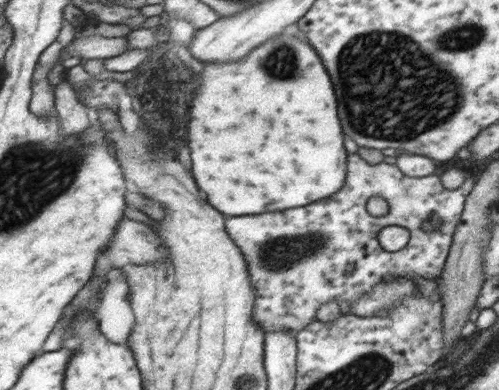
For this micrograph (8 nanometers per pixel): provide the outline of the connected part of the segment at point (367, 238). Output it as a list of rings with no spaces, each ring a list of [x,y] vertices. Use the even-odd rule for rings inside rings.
[[[350,154],[348,164],[348,178],[344,188],[330,196],[326,201],[314,202],[302,208],[272,212],[272,214],[250,214],[246,216],[228,218],[225,229],[229,237],[240,247],[246,265],[248,265],[249,279],[255,290],[253,308],[253,322],[263,327],[263,330],[287,330],[296,334],[299,330],[309,326],[317,320],[316,315],[320,306],[327,302],[338,301],[350,303],[358,300],[363,294],[368,294],[377,283],[384,281],[384,275],[394,278],[418,275],[434,279],[441,276],[445,268],[454,233],[461,221],[466,198],[475,185],[472,176],[466,175],[464,183],[457,190],[446,190],[440,181],[440,176],[428,178],[408,178],[397,166],[380,162],[370,166],[358,156]],[[381,196],[388,203],[388,213],[385,216],[372,216],[366,211],[368,199]],[[432,216],[439,218],[439,228],[424,231],[422,224]],[[386,226],[403,226],[408,229],[408,244],[398,252],[388,252],[379,243],[378,233]],[[354,264],[354,270],[348,274],[346,268]]]

